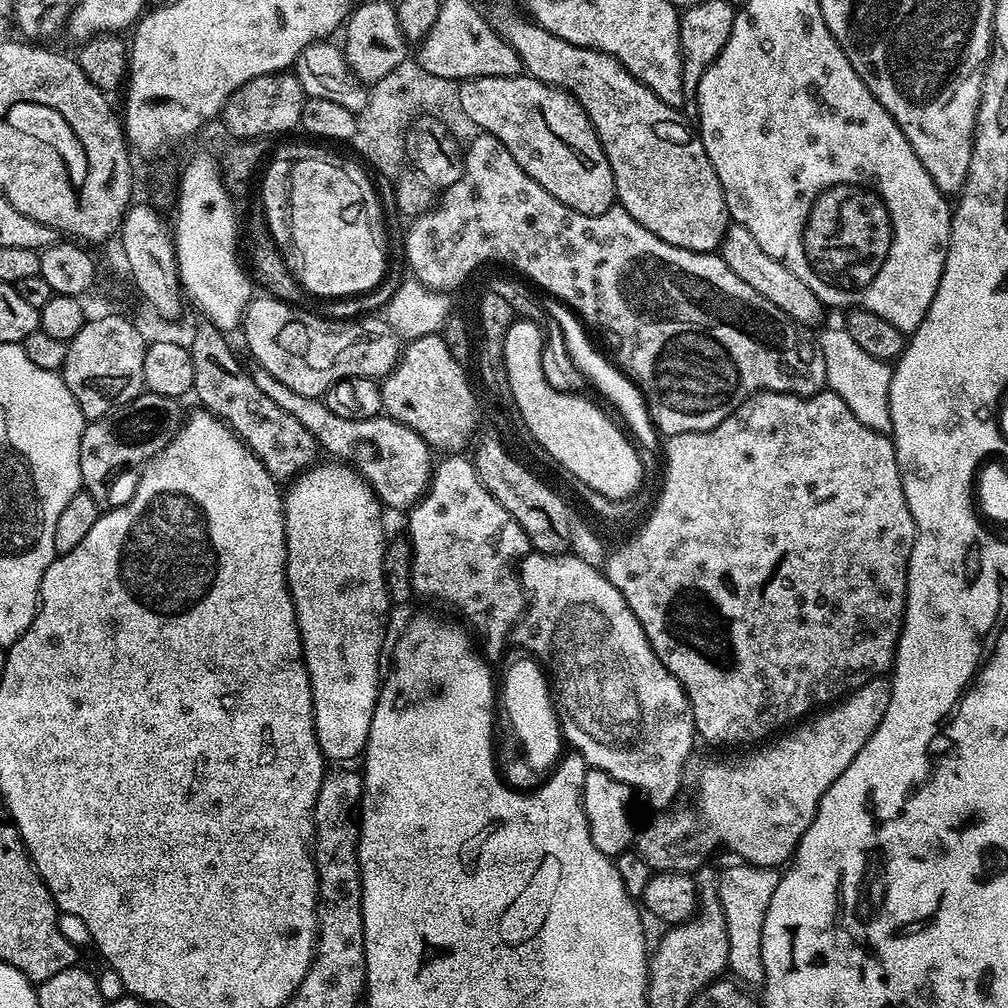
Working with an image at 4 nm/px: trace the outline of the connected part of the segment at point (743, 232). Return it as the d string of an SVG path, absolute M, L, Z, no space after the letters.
M735 222L729 223L724 241L720 243L718 255L726 262L726 266L730 266L730 270L734 270L734 274L738 274L738 278L742 278L742 282L754 286L754 290L758 290L758 294L762 294L762 298L774 302L774 306L778 306L778 310L782 310L791 320L795 320L797 325L808 326L804 324L820 323L823 325L825 323L823 320L826 309L820 303L819 298L804 282L794 278L794 274L790 274L790 270L786 270L786 266L782 266L782 262L770 258L770 254L766 254L766 250L762 250L762 246L758 246L754 234L750 234L750 230L746 230L746 226Z

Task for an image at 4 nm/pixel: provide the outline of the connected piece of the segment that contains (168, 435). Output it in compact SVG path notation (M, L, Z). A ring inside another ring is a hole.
M145 390L130 402L119 404L105 416L85 423L78 454L83 491L90 493L96 500L107 501L108 476L114 475L119 468L130 467L131 464L143 466L159 456L180 428L180 404L179 399Z

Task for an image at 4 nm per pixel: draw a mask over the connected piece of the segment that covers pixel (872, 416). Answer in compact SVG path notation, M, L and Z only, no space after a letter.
M843 327L827 328L823 329L825 332L821 334L820 340L818 336L818 347L826 366L827 387L838 394L838 398L842 398L846 406L850 406L850 414L854 414L854 418L858 418L862 426L875 432L891 433L888 395L892 368L883 360L870 358L870 354L866 354L866 350L862 350L862 346L858 346L858 342L854 342L854 338L850 338Z

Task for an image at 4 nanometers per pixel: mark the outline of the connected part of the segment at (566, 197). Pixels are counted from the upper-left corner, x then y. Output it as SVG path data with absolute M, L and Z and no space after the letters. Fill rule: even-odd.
M527 74L518 76L475 76L473 80L459 81L458 85L461 106L466 110L467 117L476 124L477 129L481 133L493 136L502 141L506 146L506 150L510 150L510 154L518 162L518 166L522 166L522 170L526 170L526 174L530 174L530 178L534 178L534 182L538 182L538 186L542 186L542 190L554 194L554 198L558 198L558 202L570 206L570 210L578 210L582 214L590 214L591 216L602 214L606 210L610 210L617 203L614 174L610 170L610 162L604 153L604 146L601 144L598 134L590 122L588 111L583 108L580 101L572 93L565 92L564 89L558 88L554 84L547 84L545 80L539 80Z

